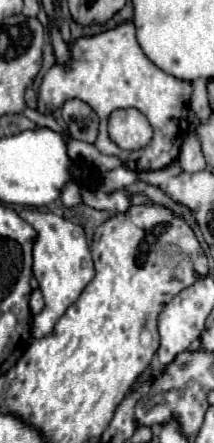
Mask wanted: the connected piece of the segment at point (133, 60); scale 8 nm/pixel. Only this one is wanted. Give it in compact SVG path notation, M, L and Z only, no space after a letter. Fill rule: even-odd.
M126 22L114 30L102 32L92 38L80 38L72 46L72 64L70 66L58 66L54 64L38 90L38 112L52 114L58 110L68 98L80 98L84 102L90 102L94 112L100 118L100 134L96 148L102 154L112 154L122 160L122 164L134 172L142 170L158 170L174 162L180 154L182 140L186 136L186 112L188 112L188 100L190 100L190 82L182 82L166 72L162 72L158 66L154 66L142 52L142 48L136 42L136 32L132 22ZM118 108L136 108L140 110L152 130L152 140L138 150L120 150L108 136L106 122L108 116ZM170 126L172 126L172 152L170 152Z

